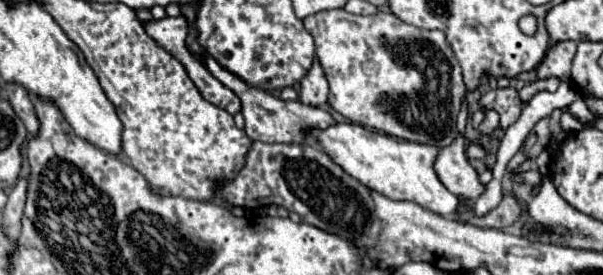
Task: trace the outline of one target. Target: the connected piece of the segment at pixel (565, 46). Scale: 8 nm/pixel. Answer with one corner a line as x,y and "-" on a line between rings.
561,41
555,43
545,59
541,61
541,65
537,67
537,77
539,79
547,79
547,77
559,77
561,81
569,81
571,77
571,63
577,51
577,43
575,41

